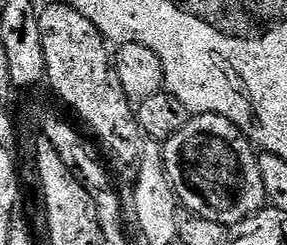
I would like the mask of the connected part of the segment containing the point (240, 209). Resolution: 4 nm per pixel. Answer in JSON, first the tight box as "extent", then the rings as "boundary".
{"extent":[161,114,268,229],"boundary":[[[192,114],[185,127],[162,144],[161,154],[176,199],[192,215],[230,229],[268,206],[256,148],[245,132],[225,117]]]}

